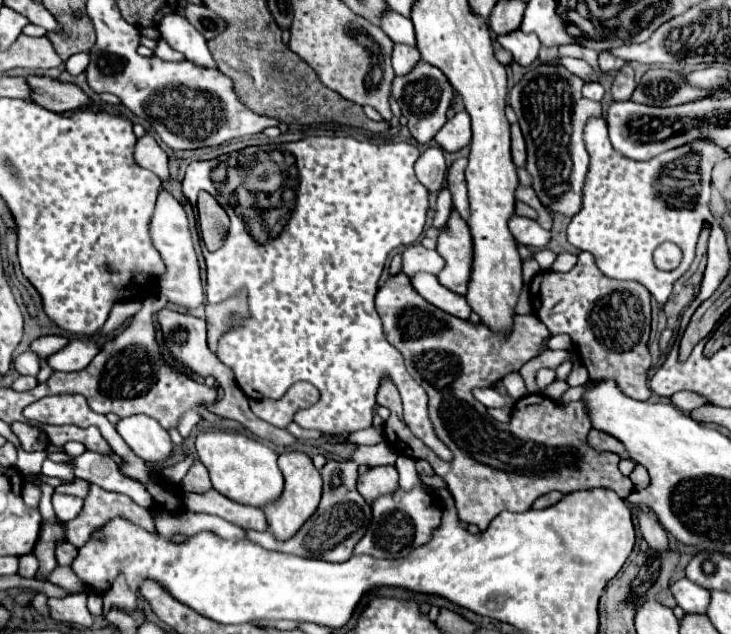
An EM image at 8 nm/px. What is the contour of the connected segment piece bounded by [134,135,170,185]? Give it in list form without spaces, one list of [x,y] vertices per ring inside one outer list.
[[[144,135],[136,149],[134,149],[134,159],[140,167],[144,169],[150,169],[154,171],[162,181],[164,185],[170,183],[170,169],[168,169],[168,157],[166,153],[158,147],[158,143],[150,137],[150,135]]]

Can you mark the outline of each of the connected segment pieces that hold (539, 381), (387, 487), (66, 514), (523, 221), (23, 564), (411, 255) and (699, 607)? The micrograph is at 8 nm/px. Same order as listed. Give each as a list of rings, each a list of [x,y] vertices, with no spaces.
[[[540,369],[536,375],[536,385],[538,385],[538,393],[544,393],[544,389],[556,379],[556,373],[550,369]]]
[[[394,465],[372,467],[358,477],[358,493],[372,503],[380,495],[394,493],[398,489],[398,471]]]
[[[54,493],[52,503],[54,503],[56,517],[58,517],[60,521],[68,521],[68,519],[78,517],[78,511],[82,511],[82,503],[84,503],[84,501],[82,501],[80,497],[72,497],[72,495],[58,495],[58,493]]]
[[[514,215],[510,219],[510,233],[512,233],[516,243],[526,245],[526,247],[544,249],[550,241],[550,231],[542,229],[534,219],[518,217],[518,215]]]
[[[34,555],[20,557],[20,567],[18,567],[20,577],[34,577],[36,569],[38,569],[38,559]]]
[[[420,243],[406,247],[402,253],[402,271],[408,277],[412,277],[418,271],[426,271],[426,273],[436,275],[442,265],[444,265],[444,261],[440,259],[440,255],[436,251],[424,249]]]
[[[686,577],[672,583],[670,591],[672,591],[676,603],[680,603],[680,607],[686,613],[704,613],[710,605],[710,591],[706,591],[704,587],[698,587],[696,583],[692,583]]]

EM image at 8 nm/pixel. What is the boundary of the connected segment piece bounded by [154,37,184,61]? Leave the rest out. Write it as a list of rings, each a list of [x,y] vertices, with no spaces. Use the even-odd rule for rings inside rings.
[[[158,37],[158,45],[156,45],[156,51],[154,53],[160,59],[164,59],[164,61],[182,61],[184,59],[184,55],[178,53],[178,51],[174,51],[162,37]]]

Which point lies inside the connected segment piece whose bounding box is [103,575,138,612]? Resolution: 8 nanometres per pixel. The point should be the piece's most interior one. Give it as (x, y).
(119, 595)

